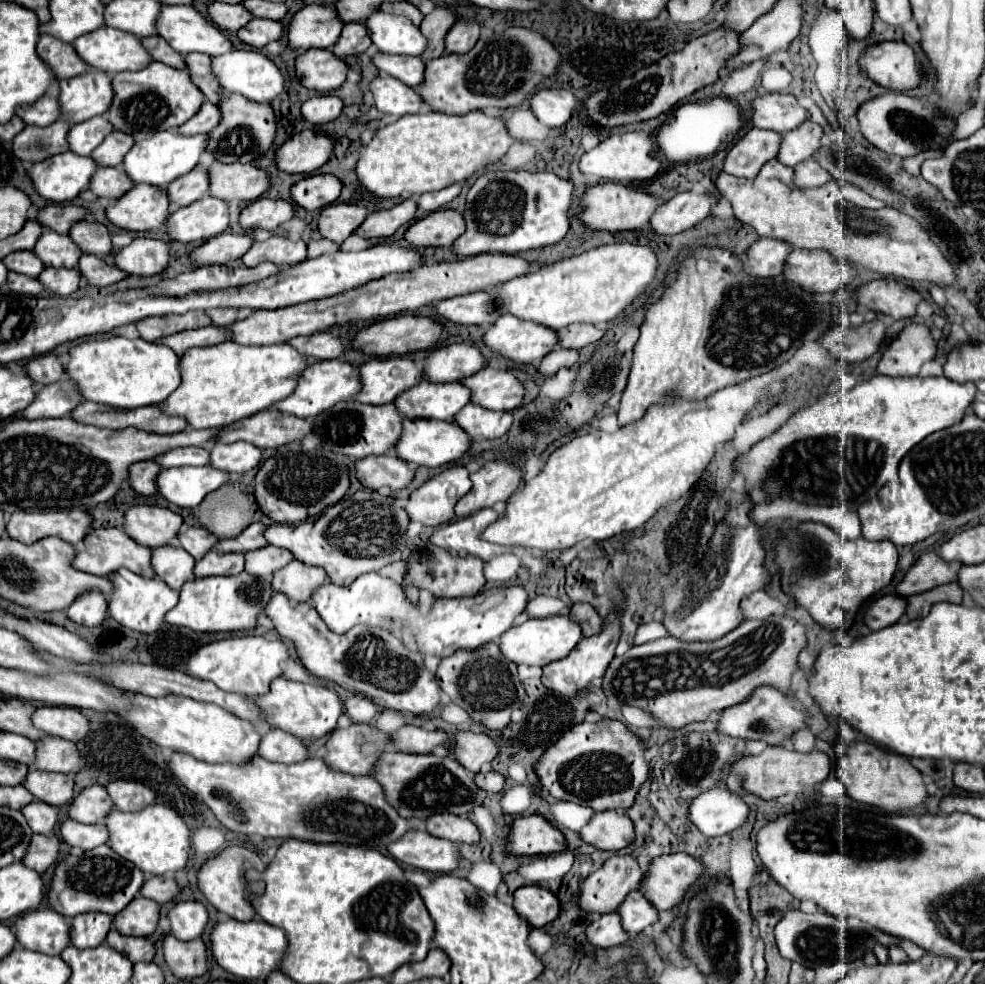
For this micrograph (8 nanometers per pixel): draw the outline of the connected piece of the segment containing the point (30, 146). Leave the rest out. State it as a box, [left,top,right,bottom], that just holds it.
[13,119,69,165]

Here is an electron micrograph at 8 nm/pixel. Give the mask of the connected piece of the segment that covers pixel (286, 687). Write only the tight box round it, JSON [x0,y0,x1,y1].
[255,677,343,739]

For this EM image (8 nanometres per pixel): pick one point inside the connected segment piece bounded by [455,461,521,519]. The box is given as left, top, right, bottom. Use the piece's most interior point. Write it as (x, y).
(495, 481)

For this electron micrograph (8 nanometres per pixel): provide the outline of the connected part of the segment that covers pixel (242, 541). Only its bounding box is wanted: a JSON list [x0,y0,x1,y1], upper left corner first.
[213,523,267,553]

